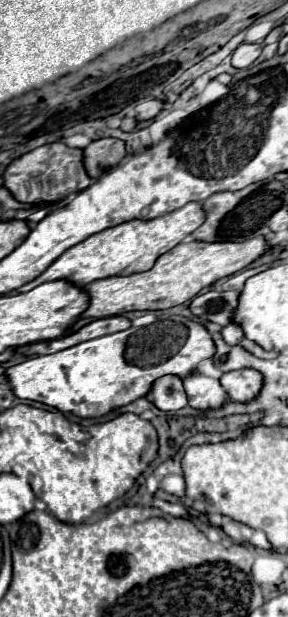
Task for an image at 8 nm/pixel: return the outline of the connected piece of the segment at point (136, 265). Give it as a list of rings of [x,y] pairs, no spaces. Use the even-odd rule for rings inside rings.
[[[187,203],[181,209],[167,213],[163,217],[151,219],[151,221],[127,221],[127,223],[121,223],[117,227],[105,229],[101,233],[91,235],[83,243],[67,249],[37,279],[19,287],[17,291],[27,293],[41,283],[57,281],[57,279],[65,279],[77,287],[83,287],[83,285],[97,281],[97,279],[107,279],[107,277],[115,277],[115,275],[133,275],[133,273],[147,271],[153,267],[153,263],[159,255],[167,253],[177,243],[181,243],[183,237],[193,233],[203,221],[205,221],[205,213],[203,213],[201,205],[199,203]]]

